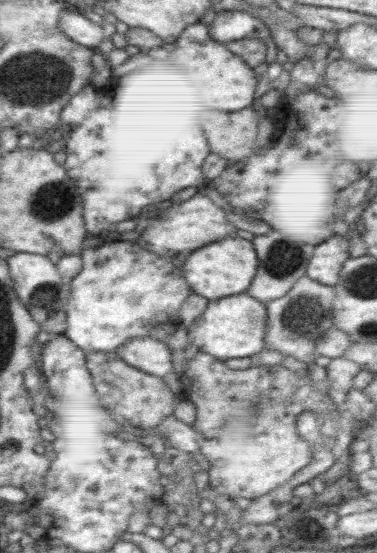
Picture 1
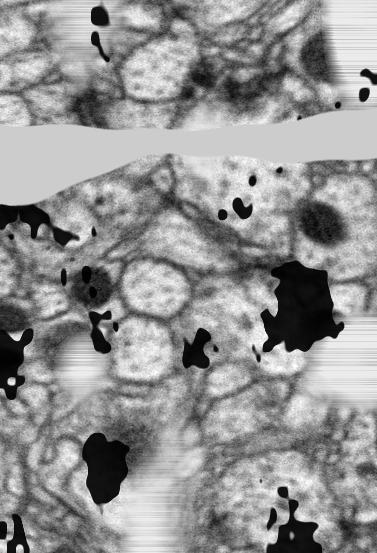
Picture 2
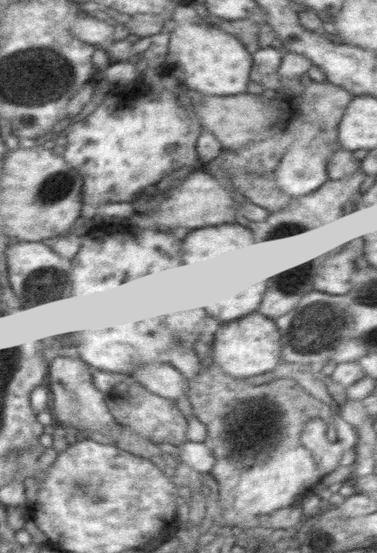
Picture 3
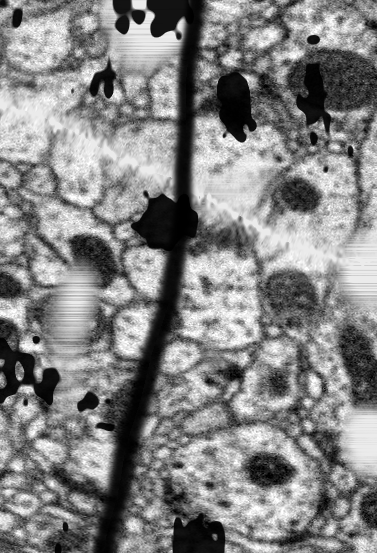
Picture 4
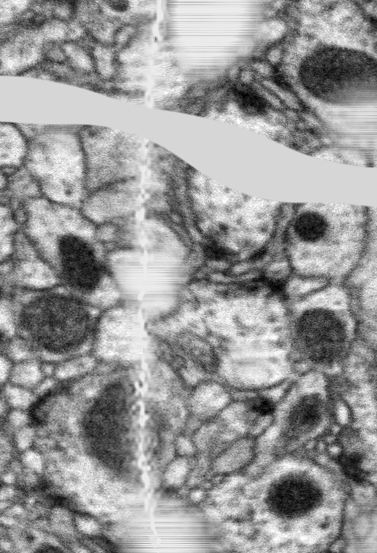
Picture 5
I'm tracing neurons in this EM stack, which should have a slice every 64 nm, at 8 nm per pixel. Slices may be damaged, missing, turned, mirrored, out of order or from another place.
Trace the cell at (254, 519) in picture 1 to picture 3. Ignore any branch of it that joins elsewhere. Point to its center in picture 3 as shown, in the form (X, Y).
(313, 435)

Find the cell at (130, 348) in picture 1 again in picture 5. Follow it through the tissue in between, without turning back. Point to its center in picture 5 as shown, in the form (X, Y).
(209, 400)

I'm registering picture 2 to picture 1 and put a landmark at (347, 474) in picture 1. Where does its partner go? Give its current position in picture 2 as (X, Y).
(30, 497)

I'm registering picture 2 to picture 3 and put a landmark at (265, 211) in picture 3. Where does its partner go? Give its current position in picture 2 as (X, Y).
(106, 253)

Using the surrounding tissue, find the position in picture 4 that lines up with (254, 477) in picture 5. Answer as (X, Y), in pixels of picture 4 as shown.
(224, 443)

